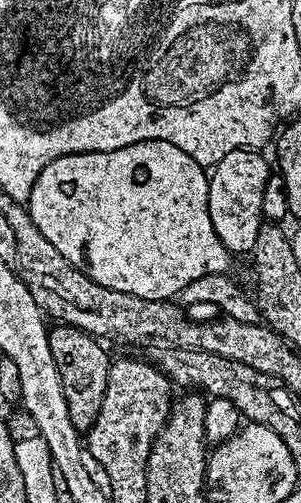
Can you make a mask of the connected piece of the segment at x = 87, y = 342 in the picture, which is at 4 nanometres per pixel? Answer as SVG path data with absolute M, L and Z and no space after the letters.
M57 323L48 330L48 335L53 361L61 378L61 389L65 393L65 405L69 405L69 421L73 421L80 433L85 433L93 421L97 421L97 413L105 397L111 357L94 336L76 327Z

